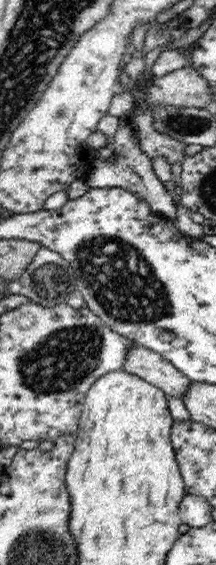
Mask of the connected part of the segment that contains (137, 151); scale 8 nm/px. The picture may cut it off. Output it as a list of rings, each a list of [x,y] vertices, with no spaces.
[[[125,117],[119,118],[119,127],[114,136],[114,150],[115,159],[113,161],[102,161],[102,159],[94,158],[84,179],[85,183],[92,188],[124,188],[144,199],[157,216],[174,221],[176,218],[176,204],[172,199],[173,194],[167,192],[164,183],[156,177],[153,162],[142,151],[140,143],[138,143],[138,137],[136,137],[134,129],[130,127]]]

